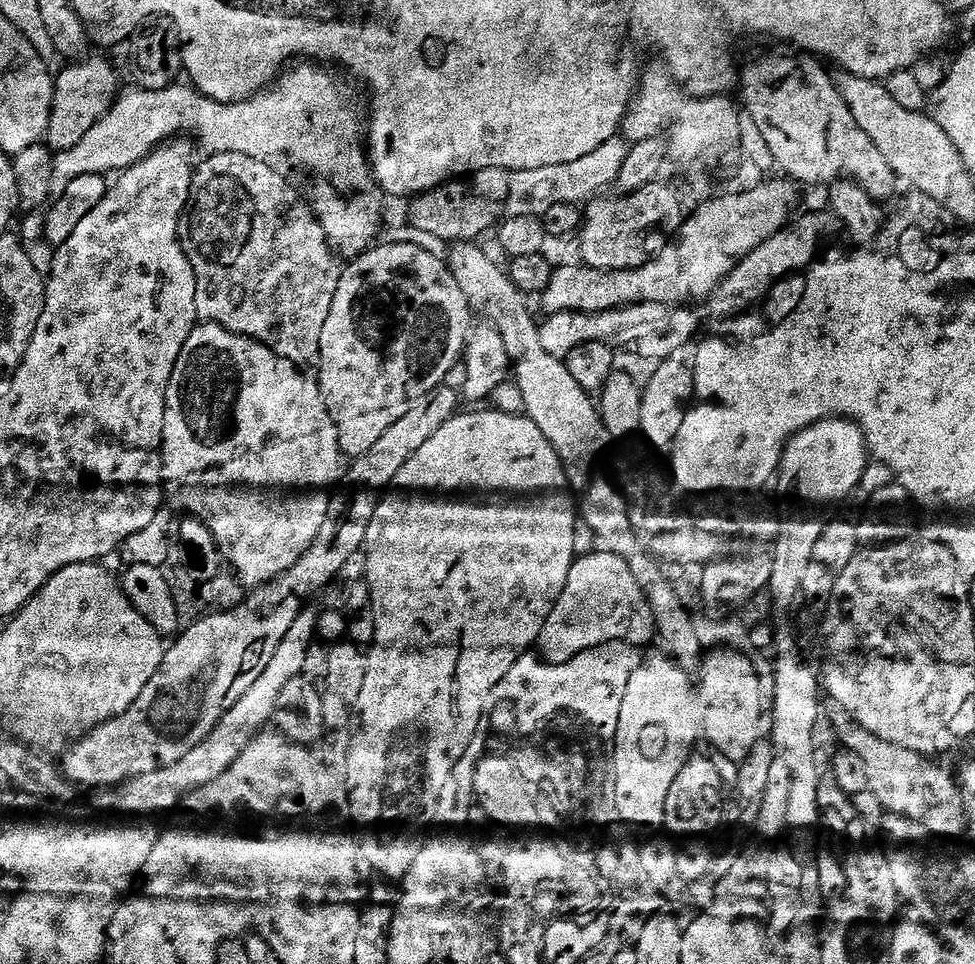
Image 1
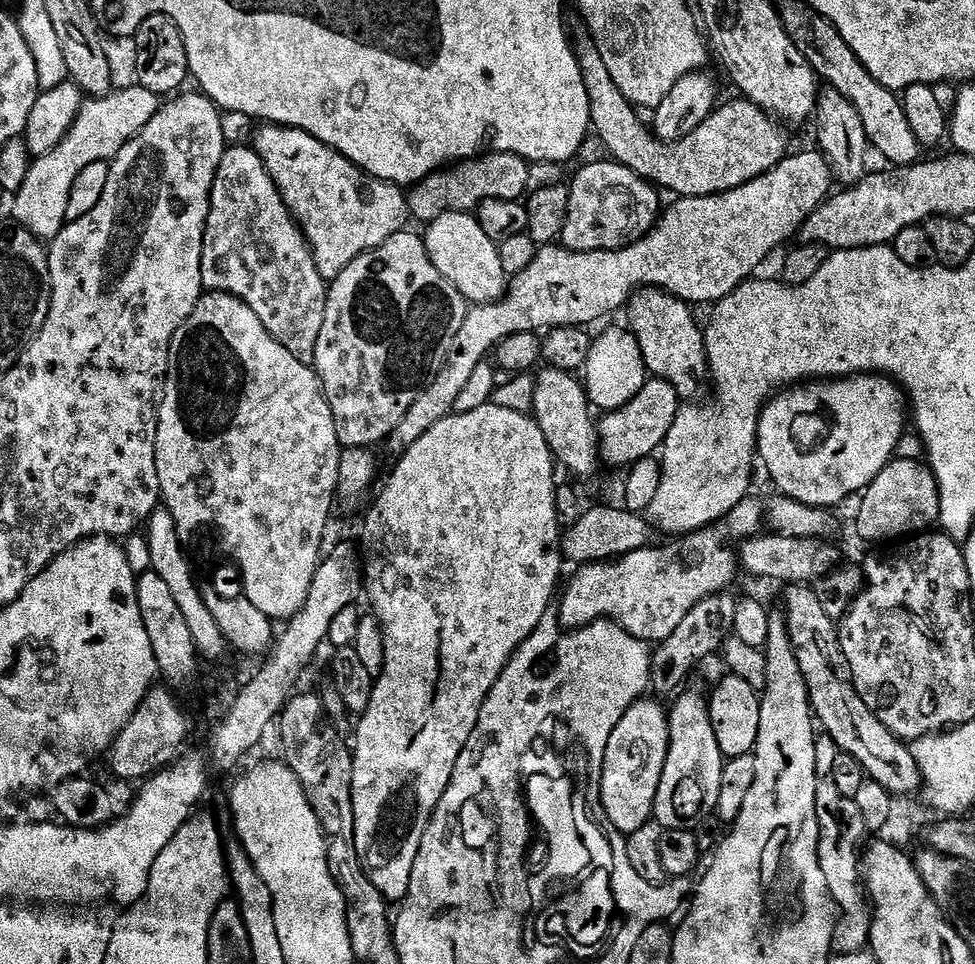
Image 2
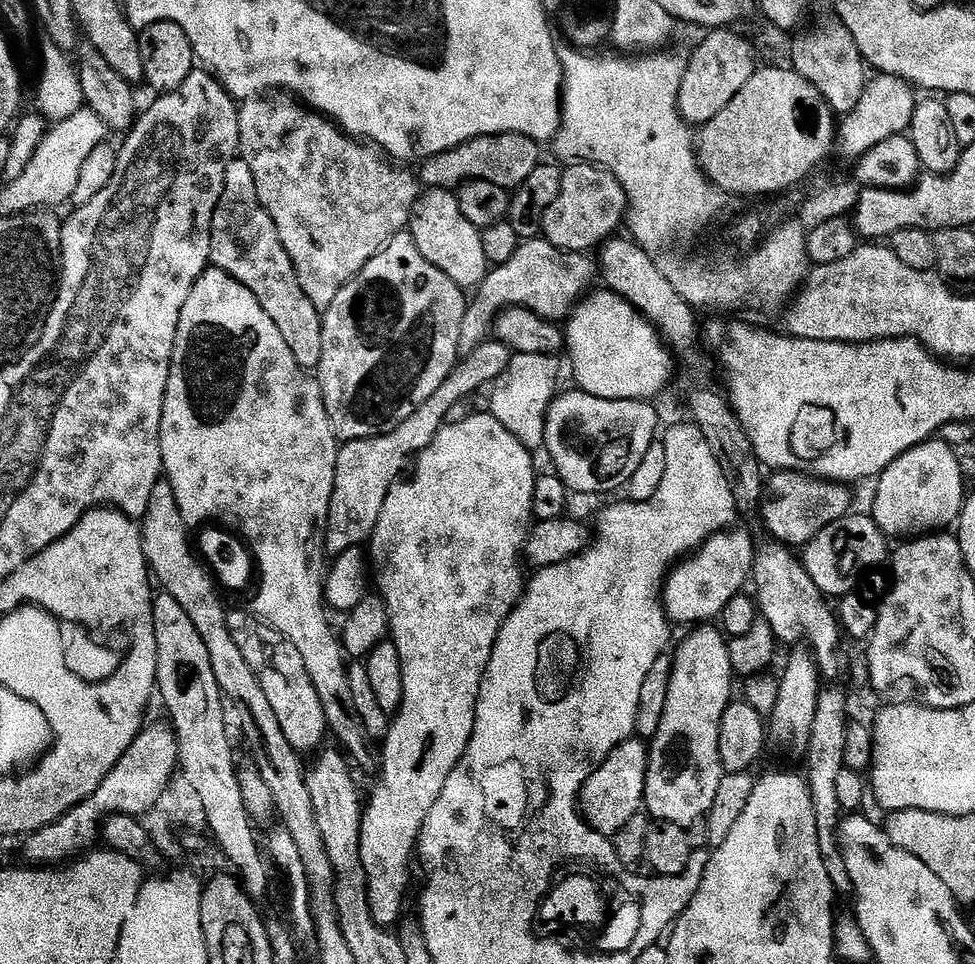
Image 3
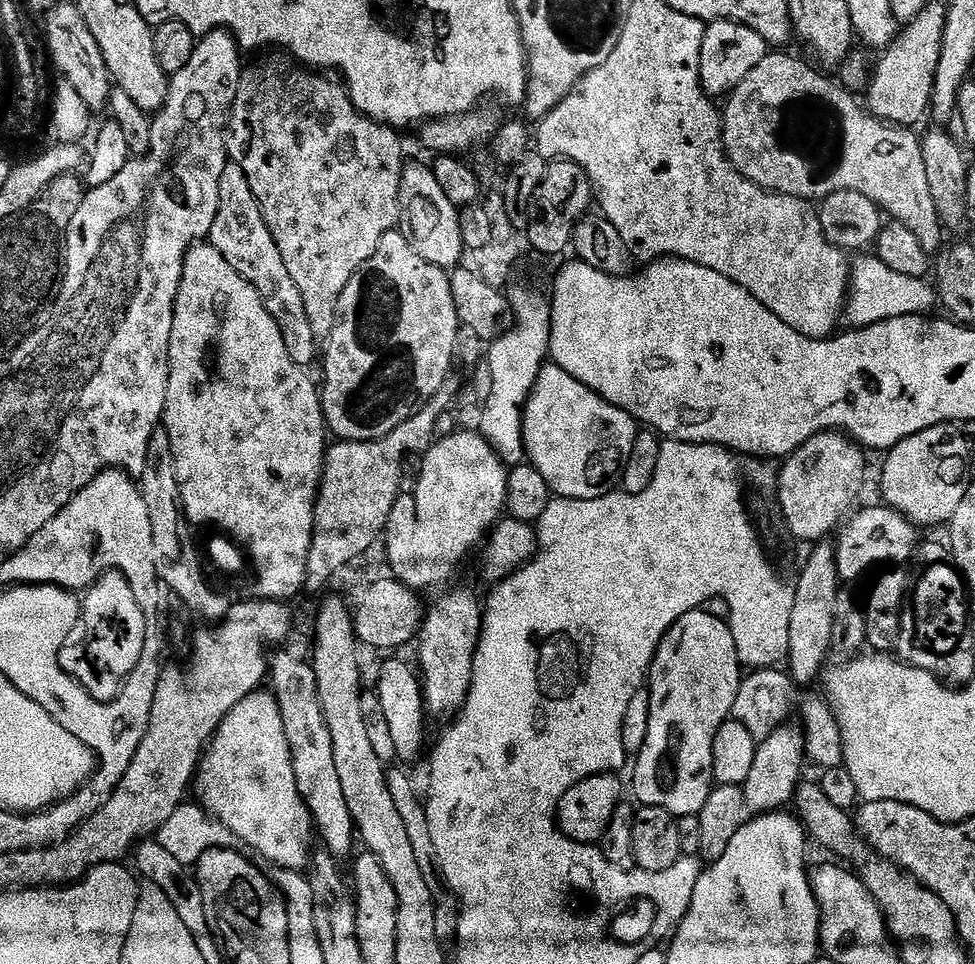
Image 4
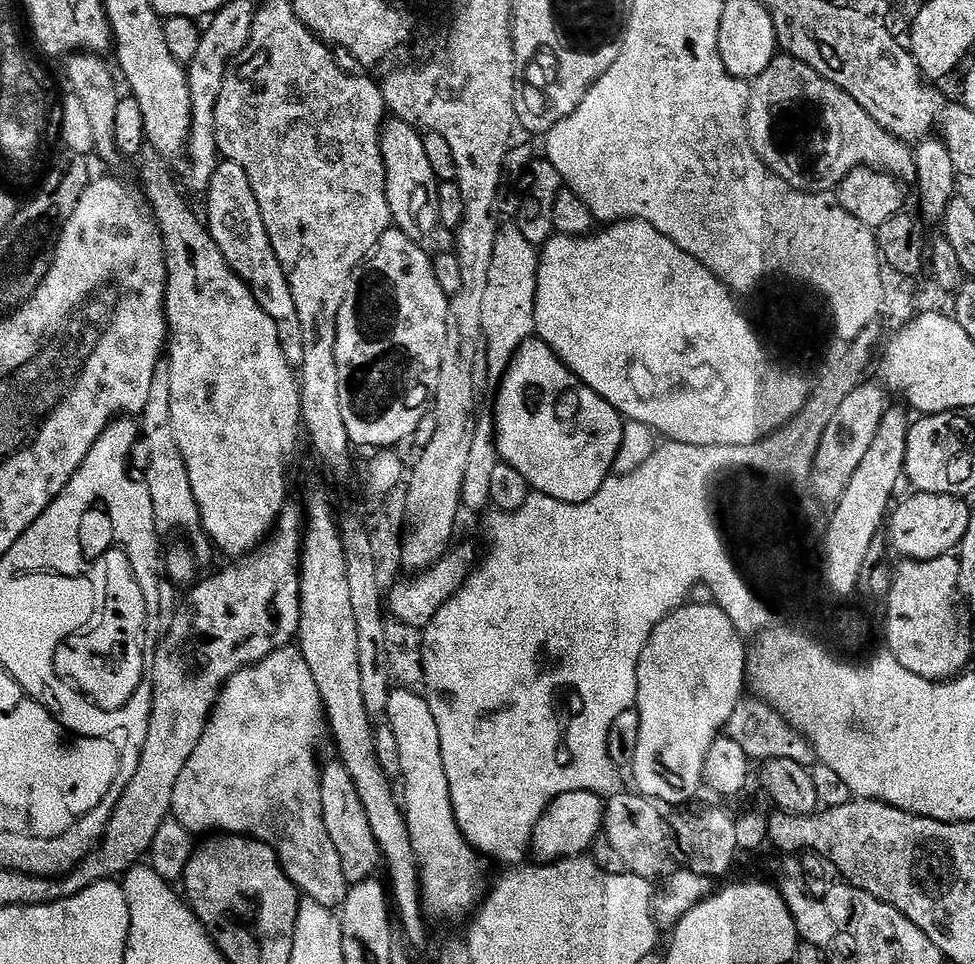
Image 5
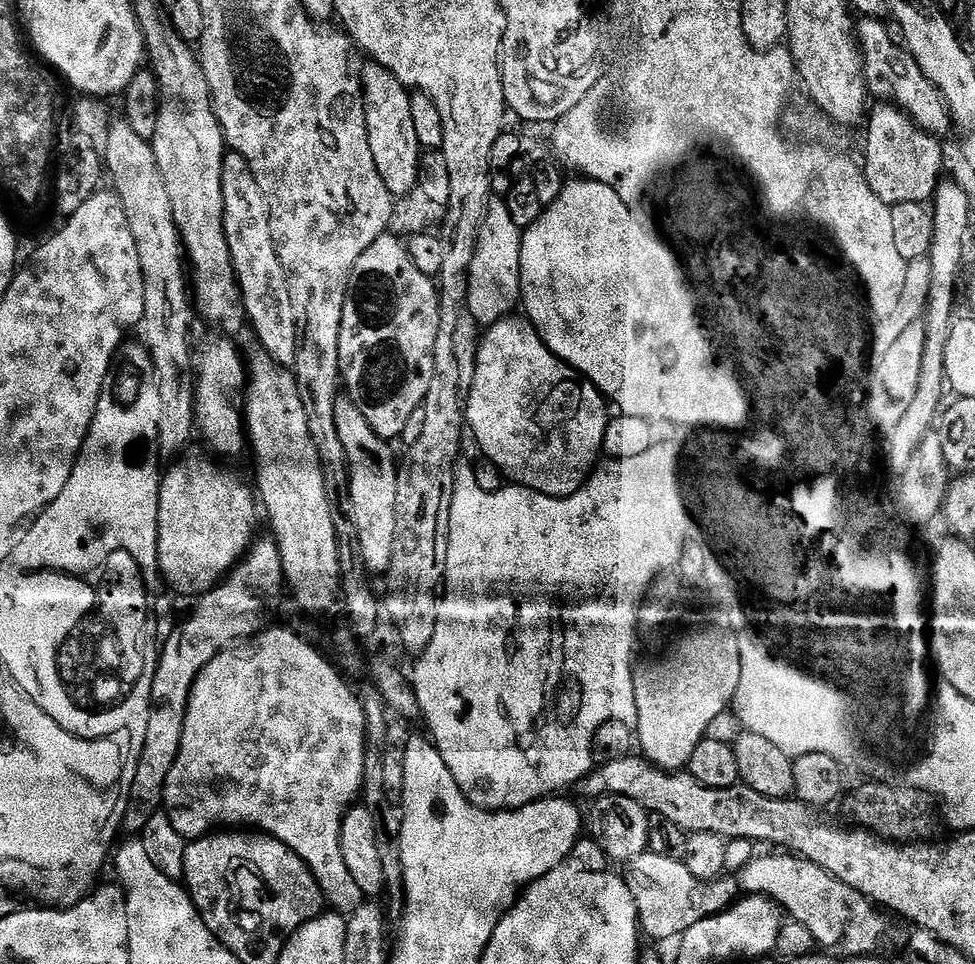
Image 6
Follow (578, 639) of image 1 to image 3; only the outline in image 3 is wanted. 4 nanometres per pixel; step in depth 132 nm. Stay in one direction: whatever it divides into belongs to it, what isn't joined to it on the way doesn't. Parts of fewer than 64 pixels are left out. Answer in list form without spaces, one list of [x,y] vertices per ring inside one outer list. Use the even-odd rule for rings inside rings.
[[[773,471],[767,477],[766,487],[758,512],[764,515],[764,524],[773,541],[789,546],[803,546],[816,536],[818,530],[830,522],[849,515],[852,496],[843,483],[822,480],[807,472]],[[735,528],[713,532],[699,548],[669,571],[662,589],[662,605],[665,616],[673,625],[700,626],[715,621],[722,616],[727,603],[745,591],[752,574],[754,539],[746,529]]]

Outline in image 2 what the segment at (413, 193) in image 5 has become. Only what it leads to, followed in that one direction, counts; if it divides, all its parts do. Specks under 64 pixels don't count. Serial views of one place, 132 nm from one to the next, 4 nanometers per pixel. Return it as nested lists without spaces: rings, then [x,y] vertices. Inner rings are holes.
[[[443,212],[441,216],[434,216],[427,221],[425,228],[428,229],[422,232],[422,239],[430,262],[438,270],[438,274],[442,274],[442,278],[446,278],[446,282],[450,282],[450,286],[454,286],[456,293],[469,305],[490,304],[504,295],[506,275],[502,270],[497,241],[488,237],[472,212]]]

